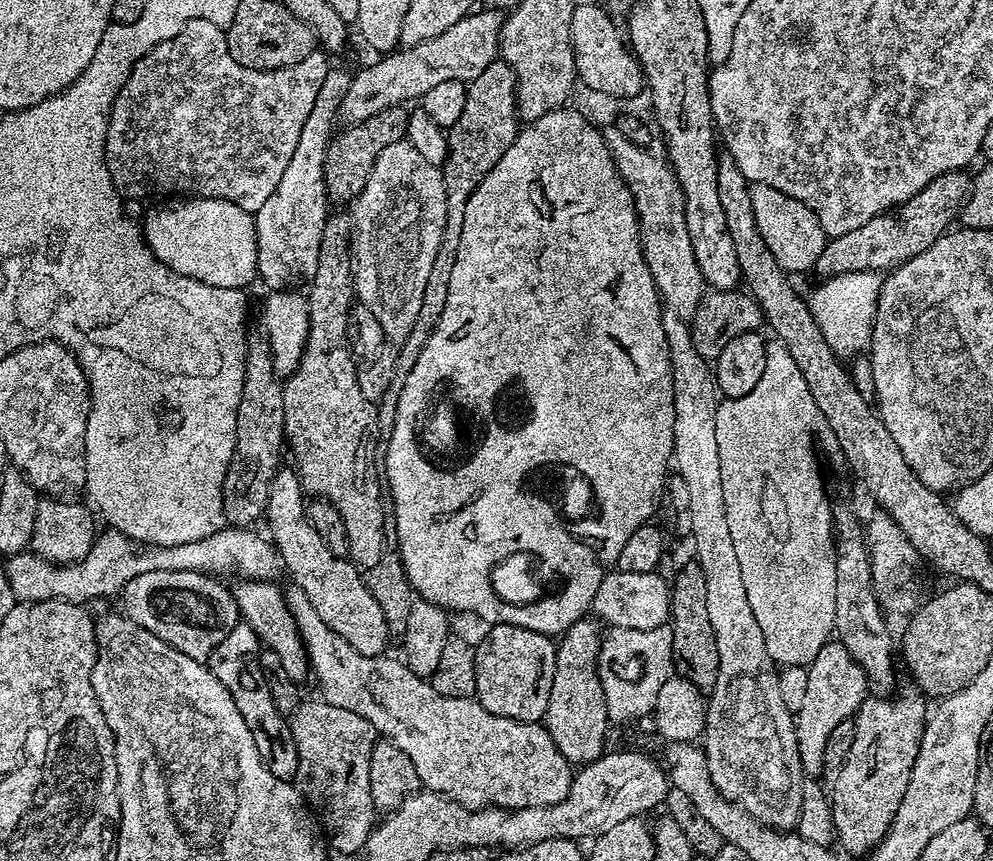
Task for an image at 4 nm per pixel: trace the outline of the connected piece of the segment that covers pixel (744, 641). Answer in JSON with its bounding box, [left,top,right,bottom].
[662,311,806,830]

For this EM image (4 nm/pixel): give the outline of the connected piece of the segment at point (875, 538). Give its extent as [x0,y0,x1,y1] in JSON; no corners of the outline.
[866,510,922,618]

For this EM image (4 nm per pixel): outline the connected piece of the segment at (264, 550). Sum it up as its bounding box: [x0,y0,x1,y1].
[7,526,282,604]

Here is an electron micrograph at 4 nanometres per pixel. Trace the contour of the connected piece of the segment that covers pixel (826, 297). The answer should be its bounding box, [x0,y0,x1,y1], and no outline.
[807,272,882,358]

